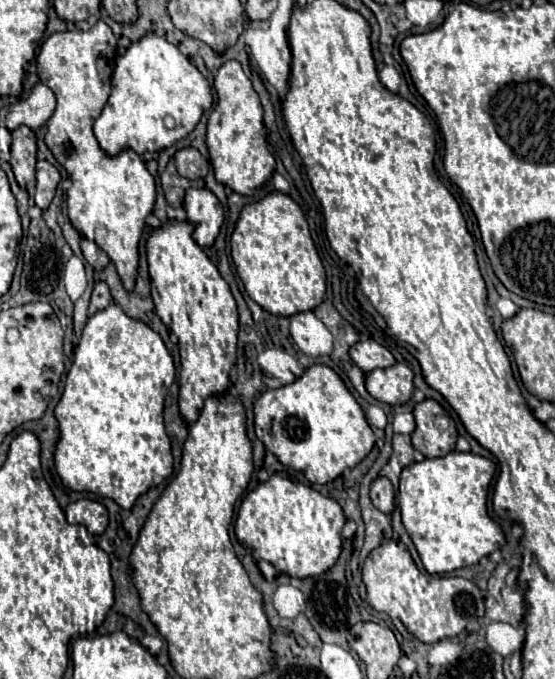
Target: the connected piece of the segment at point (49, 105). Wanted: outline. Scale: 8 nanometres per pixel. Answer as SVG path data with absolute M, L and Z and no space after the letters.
M40 82L32 88L32 92L26 98L8 106L6 128L10 132L16 130L18 126L38 130L42 124L46 124L52 112L54 112L54 92Z

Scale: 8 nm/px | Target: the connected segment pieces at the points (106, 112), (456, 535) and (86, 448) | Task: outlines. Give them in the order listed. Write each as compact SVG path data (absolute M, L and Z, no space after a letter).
M146 34L116 60L110 98L94 122L98 144L112 158L122 150L160 152L186 138L212 106L212 90L198 68L166 38Z
M456 450L440 458L414 462L402 470L398 488L402 524L430 574L446 574L476 564L504 546L506 540L500 526L486 512L486 494L494 472L492 460Z
M110 304L106 310L94 314L88 318L84 330L82 330L82 338L80 344L74 350L74 362L72 368L68 372L66 378L66 386L62 392L62 398L54 410L54 416L58 420L58 428L60 428L60 440L56 444L56 452L54 452L54 464L56 470L62 478L62 484L72 488L74 492L88 492L88 494L96 494L96 496L108 496L114 502L118 502L122 508L130 510L134 506L134 502L146 494L148 490L152 490L156 484L162 484L170 474L172 474L172 452L170 452L170 438L164 430L164 420L162 420L162 410L164 410L164 396L166 396L166 388L170 388L170 384L174 382L176 376L176 368L174 368L174 360L170 356L170 352L166 350L162 338L150 330L146 324L126 316L122 312L122 308L118 304Z

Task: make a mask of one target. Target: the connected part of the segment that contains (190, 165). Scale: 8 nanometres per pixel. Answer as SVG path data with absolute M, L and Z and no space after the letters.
M196 148L178 150L174 154L174 162L176 162L178 174L188 178L188 180L204 178L208 174L208 162L202 158L202 154Z

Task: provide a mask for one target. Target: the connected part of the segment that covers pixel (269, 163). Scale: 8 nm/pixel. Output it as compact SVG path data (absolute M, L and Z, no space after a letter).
M228 60L218 68L214 76L214 88L218 94L218 104L208 118L206 134L210 164L218 182L230 186L238 194L250 196L258 186L266 184L274 172L274 156L270 154L264 138L264 110L250 78L244 74L238 60Z

